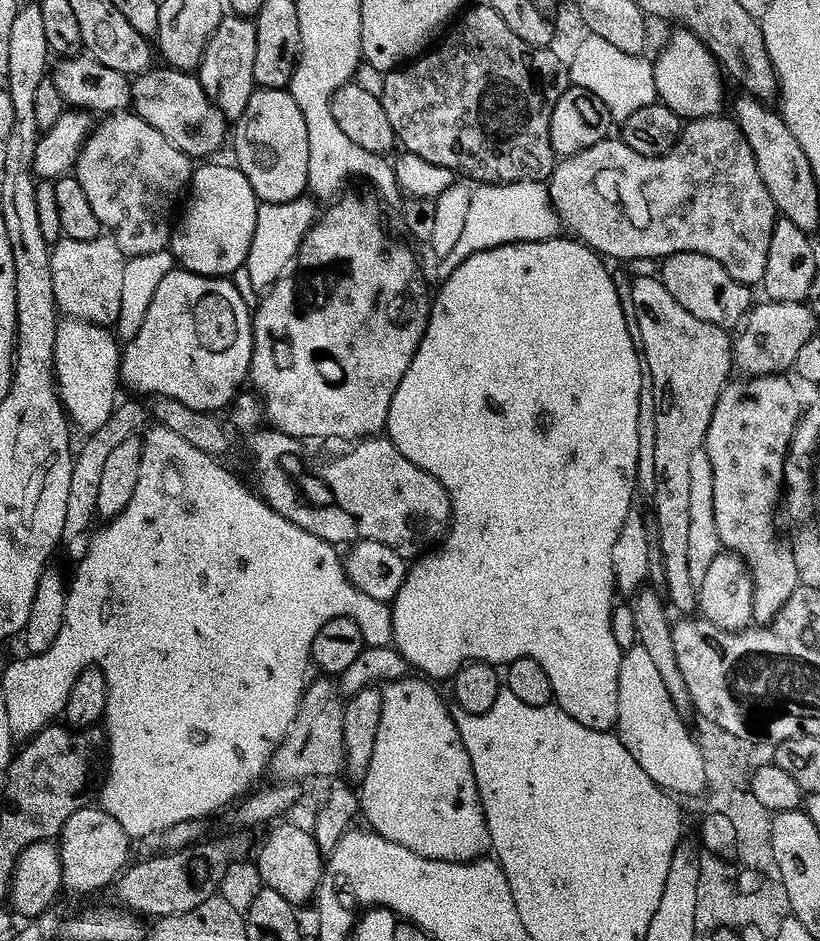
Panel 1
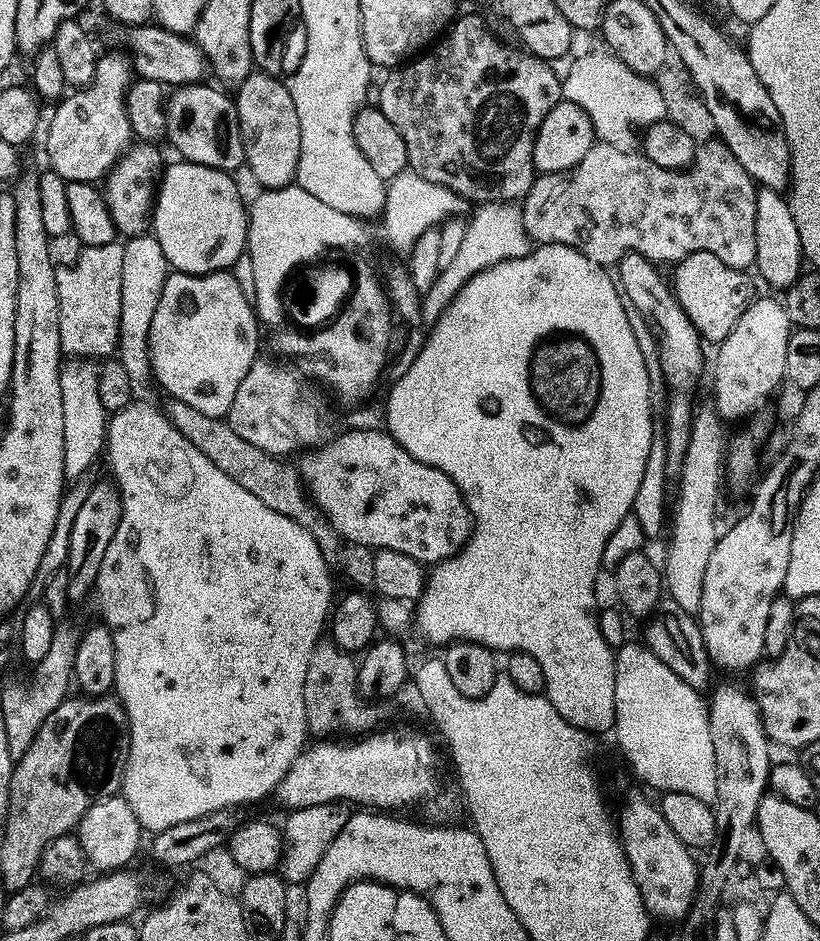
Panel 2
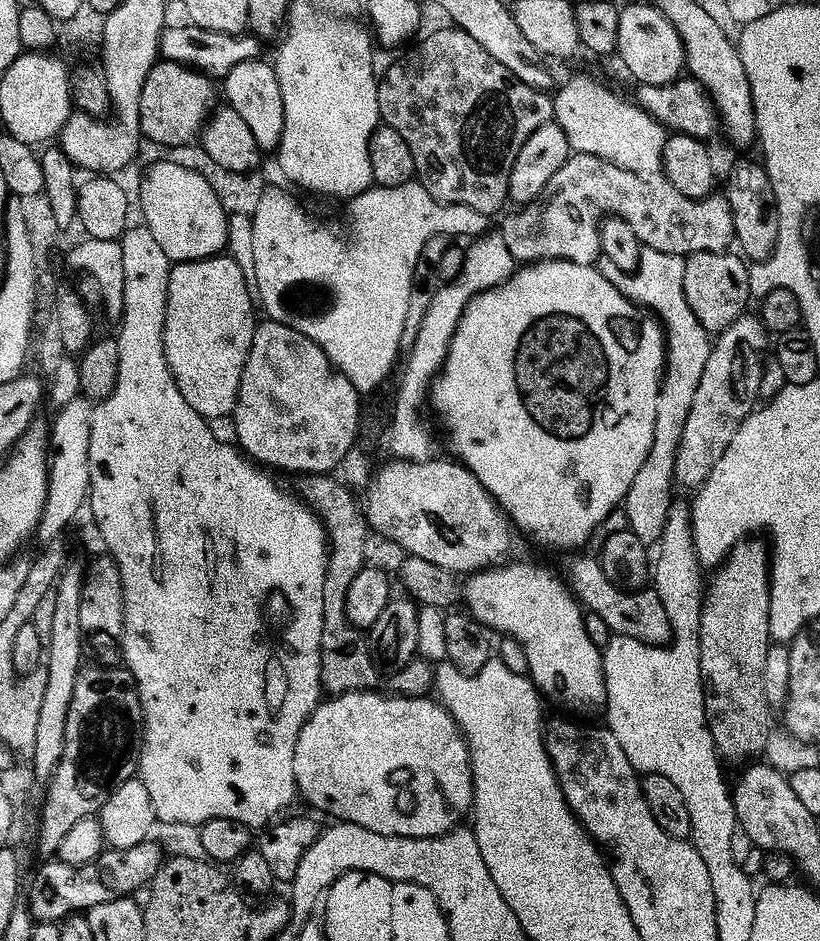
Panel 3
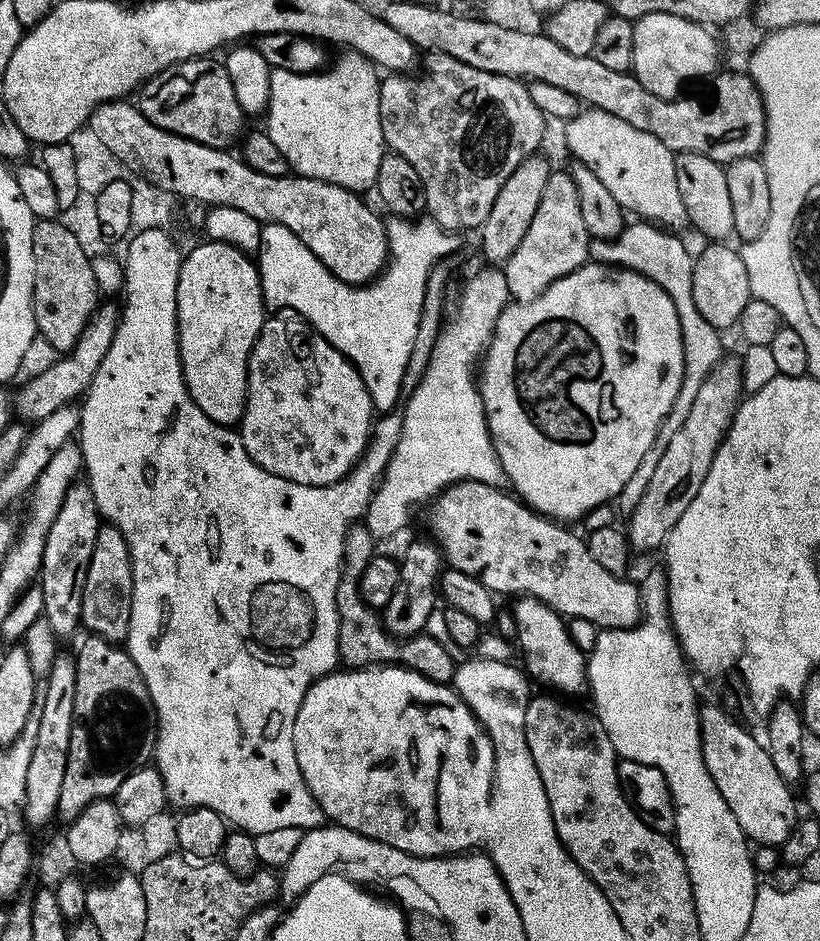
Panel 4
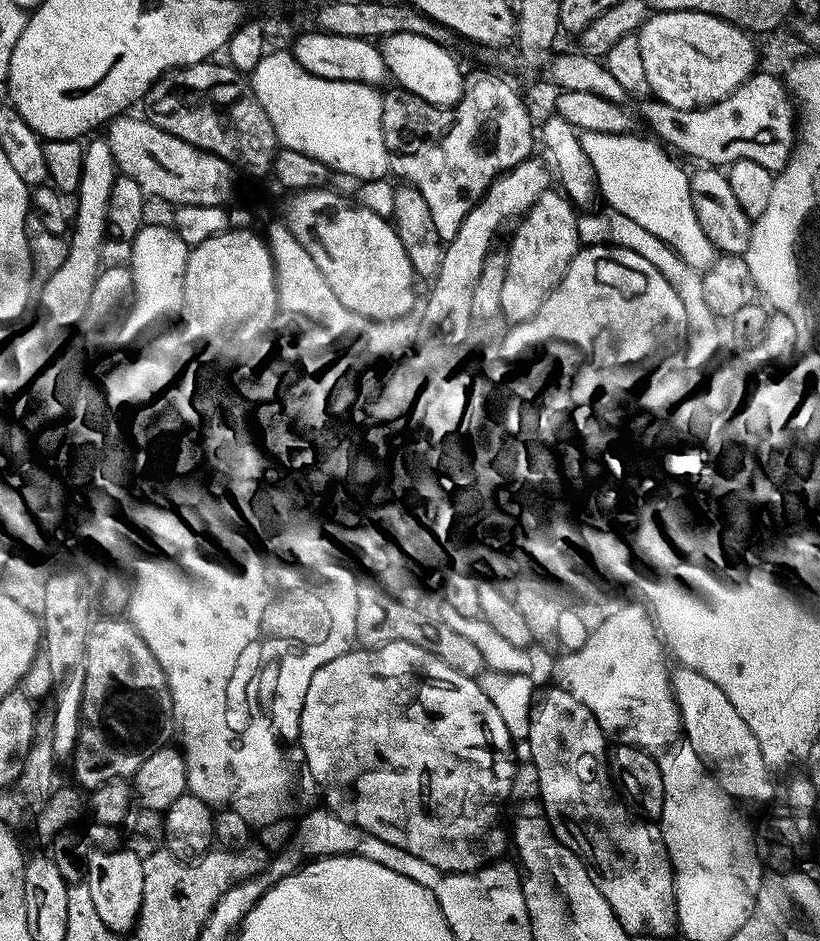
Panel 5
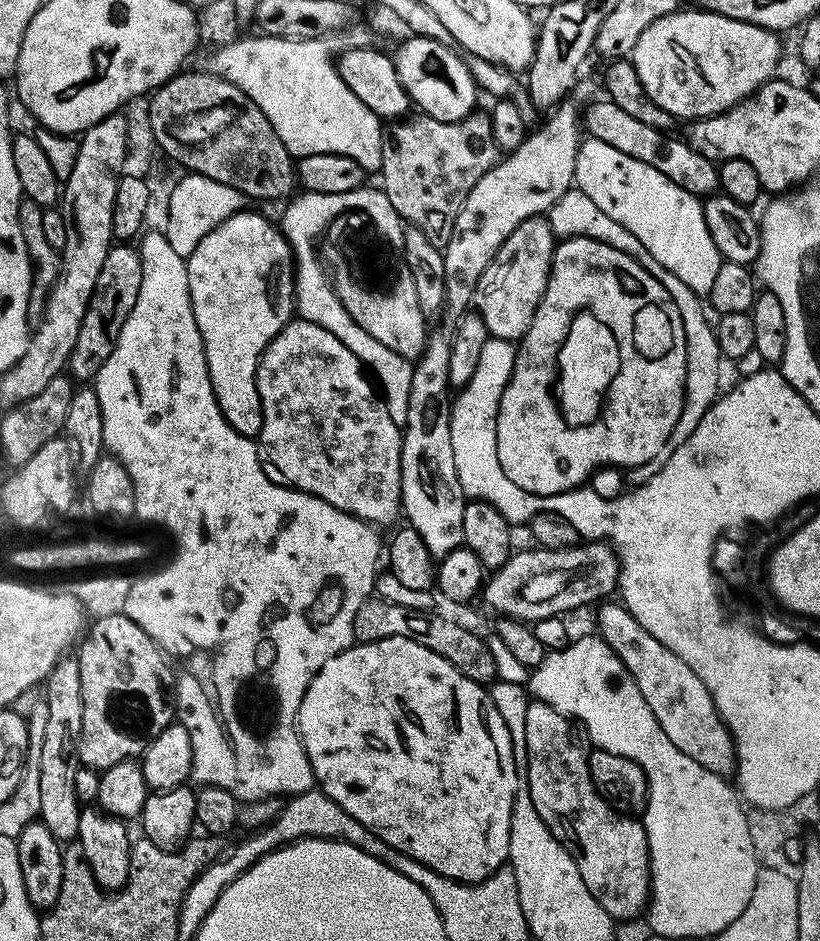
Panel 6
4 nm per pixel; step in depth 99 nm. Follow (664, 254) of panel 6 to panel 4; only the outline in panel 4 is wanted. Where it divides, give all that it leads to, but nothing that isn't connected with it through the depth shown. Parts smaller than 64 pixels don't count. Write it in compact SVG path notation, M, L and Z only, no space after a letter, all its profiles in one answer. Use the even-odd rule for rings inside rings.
M597 108L580 110L575 117L567 121L568 127L568 148L576 155L579 163L586 165L598 174L602 186L614 194L614 198L621 208L629 213L637 212L637 217L648 222L655 222L660 226L672 226L668 224L684 224L688 219L686 210L682 206L682 194L678 190L678 178L676 177L676 161L674 153L654 134L646 134L642 130L634 130L630 122L622 122L622 118L614 118L614 114L606 114Z

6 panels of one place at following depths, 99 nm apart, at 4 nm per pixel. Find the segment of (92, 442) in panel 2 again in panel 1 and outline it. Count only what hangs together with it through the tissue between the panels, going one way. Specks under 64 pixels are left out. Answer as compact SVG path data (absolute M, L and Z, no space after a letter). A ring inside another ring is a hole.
M71 318L61 319L57 323L54 358L59 365L58 384L62 389L62 403L71 423L75 427L77 424L84 434L105 426L111 411L114 410L118 399L116 387L121 387L122 384L121 355L122 348L117 337L105 325Z

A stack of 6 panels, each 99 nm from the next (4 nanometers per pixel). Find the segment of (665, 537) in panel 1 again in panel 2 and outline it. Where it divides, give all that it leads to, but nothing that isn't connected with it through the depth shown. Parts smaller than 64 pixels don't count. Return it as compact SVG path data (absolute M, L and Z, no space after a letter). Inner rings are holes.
M636 252L628 253L621 258L618 265L621 274L619 289L634 312L634 307L636 307L635 315L637 317L640 315L639 319L647 325L651 335L656 337L656 343L659 345L660 364L664 371L664 382L670 392L672 388L672 405L668 408L668 422L664 424L664 438L666 473L669 477L674 478L679 475L680 468L684 465L686 450L692 434L694 403L692 404L691 398L685 395L704 368L705 345L702 343L698 330L690 322L690 318L686 318L669 281L665 277L663 280L656 268L659 267L645 256L640 256Z

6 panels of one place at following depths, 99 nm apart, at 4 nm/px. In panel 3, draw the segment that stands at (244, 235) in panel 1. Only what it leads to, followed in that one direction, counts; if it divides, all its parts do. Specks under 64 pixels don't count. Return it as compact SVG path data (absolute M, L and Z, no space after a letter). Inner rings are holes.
M162 158L149 169L146 168L141 180L141 206L148 228L162 252L171 263L205 260L206 257L219 255L228 243L229 213L223 208L213 186L204 175L182 166L176 166Z

